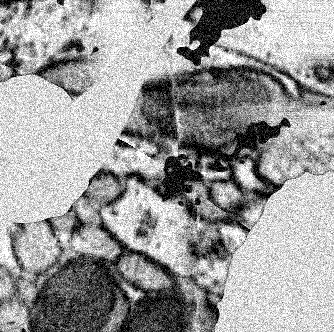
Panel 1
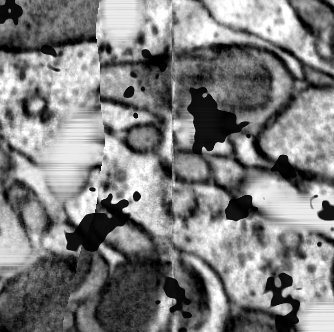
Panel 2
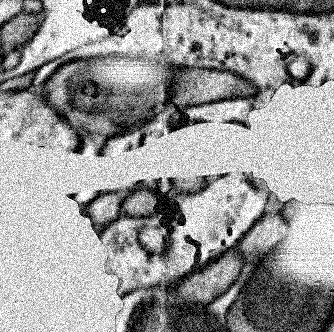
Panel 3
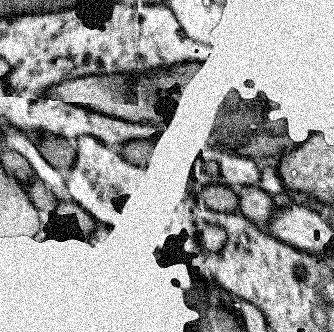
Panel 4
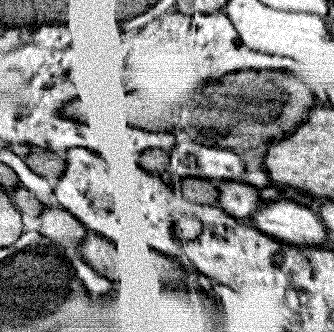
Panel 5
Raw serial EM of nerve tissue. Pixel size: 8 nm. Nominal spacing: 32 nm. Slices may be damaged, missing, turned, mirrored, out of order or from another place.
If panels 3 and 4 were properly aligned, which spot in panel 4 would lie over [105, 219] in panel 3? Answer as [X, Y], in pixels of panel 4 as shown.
[254, 213]

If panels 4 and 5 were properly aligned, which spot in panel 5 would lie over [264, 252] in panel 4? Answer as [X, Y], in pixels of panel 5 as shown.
[242, 240]

